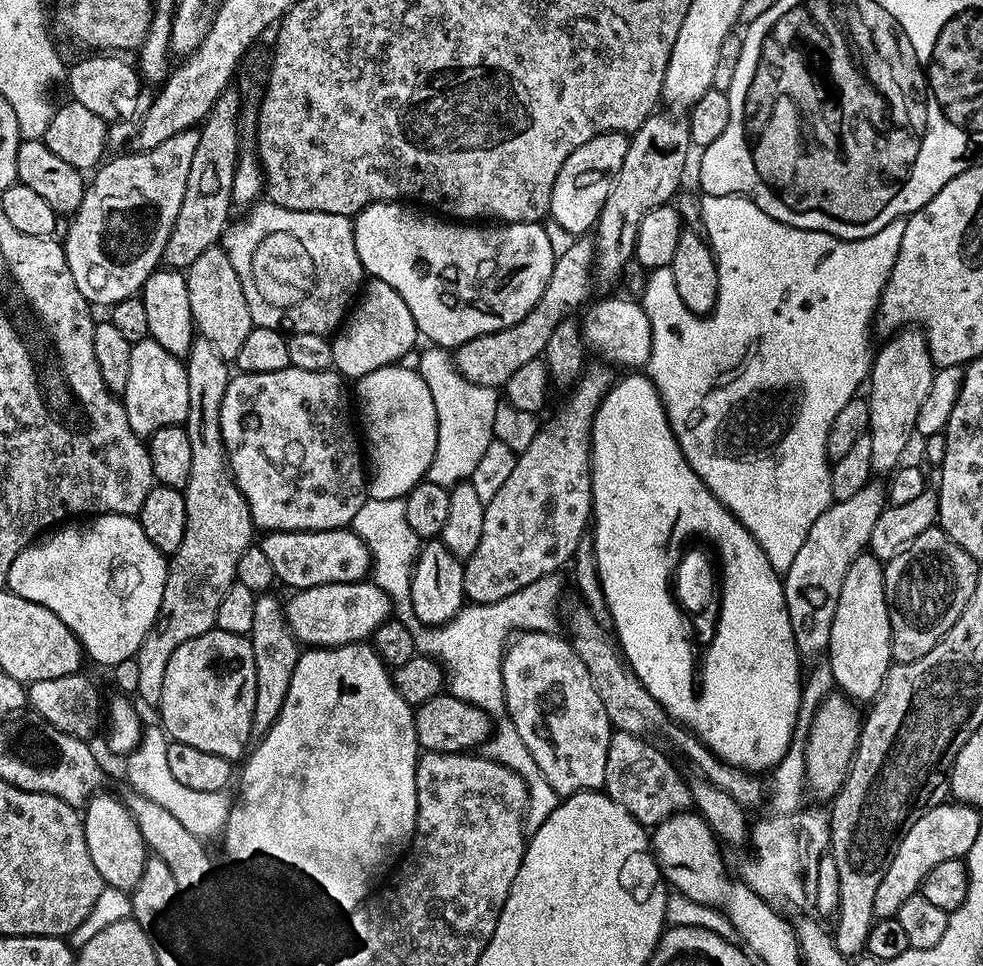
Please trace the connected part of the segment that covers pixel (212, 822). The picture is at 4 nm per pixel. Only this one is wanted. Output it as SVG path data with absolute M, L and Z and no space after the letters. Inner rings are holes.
M145 727L140 737L140 745L134 751L128 753L123 761L124 772L128 775L128 788L137 792L139 796L150 798L150 802L158 802L169 814L182 822L182 827L190 830L194 838L205 842L212 842L212 839L223 833L226 822L232 813L234 796L228 790L190 790L190 786L182 786L177 782L174 774L170 774L170 765L166 759L166 750L170 743L163 727Z

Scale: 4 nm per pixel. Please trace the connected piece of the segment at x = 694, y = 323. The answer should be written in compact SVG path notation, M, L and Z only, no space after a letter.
M701 195L702 219L709 231L708 244L716 255L718 266L718 298L712 311L695 316L678 298L678 290L674 290L674 278L671 267L654 268L647 273L644 292L638 296L638 302L646 310L646 318L650 318L652 327L652 349L646 365L646 375L656 385L658 394L664 403L664 413L668 419L670 430L682 450L688 465L702 478L702 482L712 491L718 502L733 512L750 530L752 537L762 546L766 558L770 558L770 566L778 573L790 570L802 542L806 542L806 534L810 534L810 526L818 522L818 514L822 514L833 504L830 490L830 461L826 454L826 438L830 434L830 426L834 426L834 418L838 418L838 410L846 406L861 391L862 385L869 379L874 348L868 345L868 331L874 328L874 317L880 306L880 295L890 278L890 270L894 270L894 262L898 258L898 250L902 246L902 234L906 234L904 220L890 222L890 226L882 226L878 234L870 234L870 238L861 240L840 240L818 230L795 228L789 224L770 218L754 202L744 196L705 196Z

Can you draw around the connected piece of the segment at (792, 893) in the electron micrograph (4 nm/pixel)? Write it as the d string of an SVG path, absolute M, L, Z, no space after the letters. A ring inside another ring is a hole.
M805 807L794 814L768 814L765 820L751 825L750 845L756 851L756 860L741 866L739 875L745 884L773 906L785 900L792 908L808 910L816 903L818 894L818 862L829 851L832 821L827 811Z

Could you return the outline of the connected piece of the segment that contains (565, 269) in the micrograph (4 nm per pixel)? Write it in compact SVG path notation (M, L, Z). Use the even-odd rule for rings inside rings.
M588 234L575 237L570 246L570 250L566 250L566 254L562 254L556 258L550 282L546 286L542 298L538 298L538 302L530 310L530 314L526 314L526 318L522 318L522 322L514 322L514 326L506 326L506 330L498 330L490 334L475 336L474 338L470 338L470 342L461 344L454 352L456 369L458 369L467 380L474 382L478 386L486 386L487 388L497 390L503 389L505 382L510 379L525 362L538 360L543 357L544 351L546 350L546 341L549 340L550 333L554 331L554 326L558 326L558 322L562 322L568 316L573 315L573 313L577 311L575 308L581 307L580 309L583 309L585 305L589 303L588 295L591 294L592 288L594 289L595 263L595 239Z

